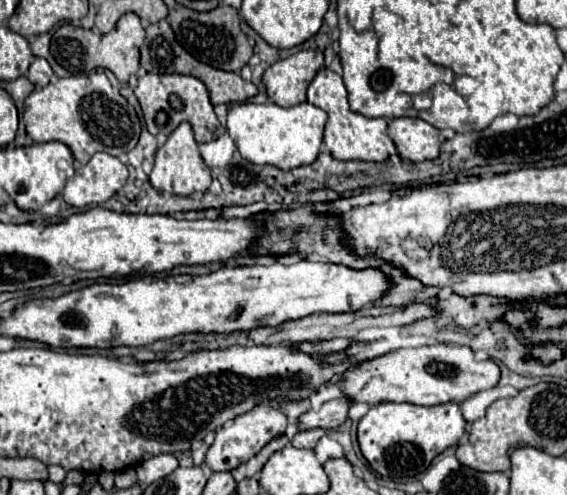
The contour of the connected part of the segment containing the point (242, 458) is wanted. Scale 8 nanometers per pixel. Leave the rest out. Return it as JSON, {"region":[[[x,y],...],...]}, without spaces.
{"region":[[[261,403],[261,407],[255,407],[253,411],[239,415],[237,419],[225,423],[225,427],[221,427],[221,431],[217,431],[215,435],[215,443],[209,447],[205,463],[213,469],[213,471],[231,471],[235,467],[239,467],[241,463],[245,463],[247,459],[251,459],[255,453],[259,453],[273,437],[283,435],[287,427],[287,417],[273,409],[269,403]]]}

